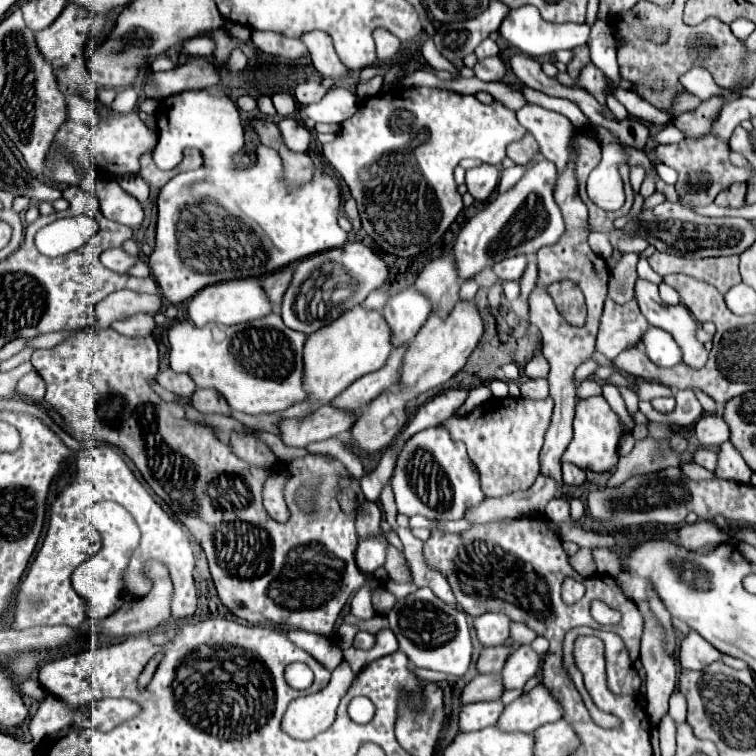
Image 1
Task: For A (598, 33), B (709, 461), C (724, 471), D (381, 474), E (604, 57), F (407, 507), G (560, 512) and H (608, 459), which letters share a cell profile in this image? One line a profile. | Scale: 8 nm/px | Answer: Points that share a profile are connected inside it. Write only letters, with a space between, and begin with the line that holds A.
A E
B
C
D
F
G
H

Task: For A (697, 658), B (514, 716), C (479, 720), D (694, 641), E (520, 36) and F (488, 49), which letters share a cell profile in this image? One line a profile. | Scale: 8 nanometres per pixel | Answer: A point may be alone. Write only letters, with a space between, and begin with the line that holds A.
A D
B
C
E
F

